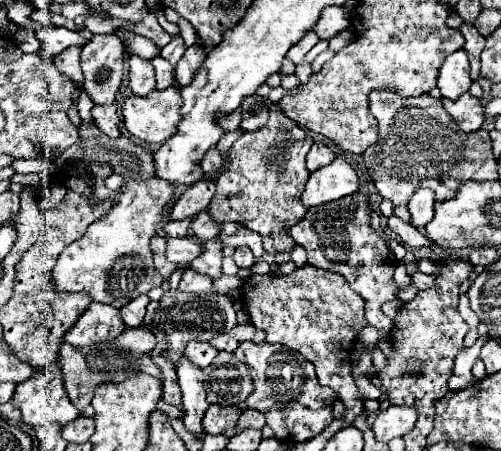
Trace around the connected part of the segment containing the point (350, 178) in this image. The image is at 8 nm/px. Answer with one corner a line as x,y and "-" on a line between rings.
337,157
327,167
321,167
309,175
305,191
301,195
305,207
323,205
345,195
353,195
359,191
359,179
355,169

